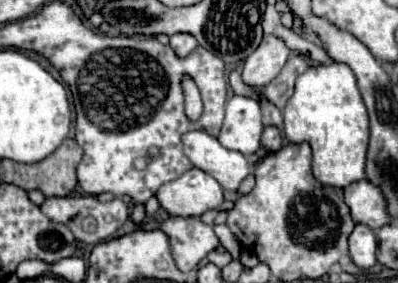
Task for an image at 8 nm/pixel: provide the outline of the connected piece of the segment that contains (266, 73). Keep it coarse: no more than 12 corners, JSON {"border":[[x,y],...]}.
{"border":[[276,36],[244,64],[244,82],[266,86],[284,68],[290,48]]}

